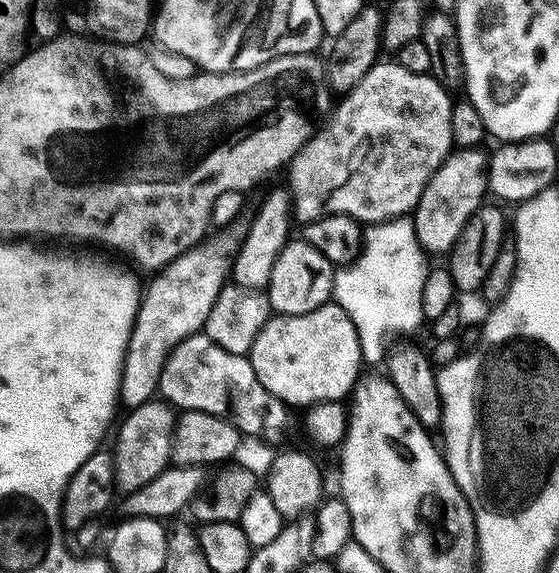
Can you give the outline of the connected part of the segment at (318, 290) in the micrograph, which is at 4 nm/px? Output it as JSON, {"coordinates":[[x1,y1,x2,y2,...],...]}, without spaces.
{"coordinates":[[303,238,289,239,284,249,274,262,274,270,270,270,270,282,266,289,268,303,273,313,282,316,310,314,310,310,318,310,318,306,329,303,333,299,336,287,336,272,326,258,326,254,310,246]]}

